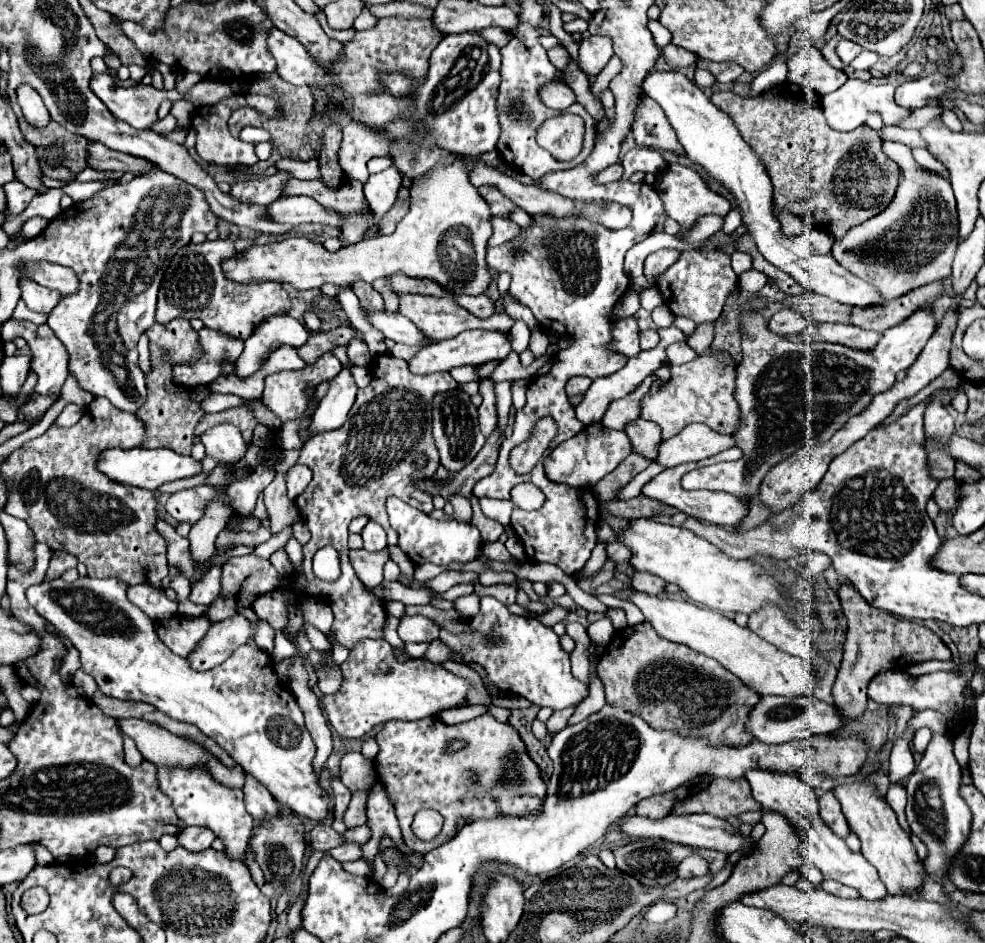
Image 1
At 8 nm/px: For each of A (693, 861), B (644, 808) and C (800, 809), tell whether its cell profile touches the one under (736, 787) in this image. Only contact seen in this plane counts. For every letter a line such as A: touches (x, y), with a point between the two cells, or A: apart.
A: apart
B: touches (677, 803)
C: touches (752, 794)

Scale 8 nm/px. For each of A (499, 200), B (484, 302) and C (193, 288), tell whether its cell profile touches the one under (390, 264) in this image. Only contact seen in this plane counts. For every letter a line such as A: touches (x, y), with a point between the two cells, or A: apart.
A: touches (485, 200)
B: touches (468, 295)
C: touches (244, 282)

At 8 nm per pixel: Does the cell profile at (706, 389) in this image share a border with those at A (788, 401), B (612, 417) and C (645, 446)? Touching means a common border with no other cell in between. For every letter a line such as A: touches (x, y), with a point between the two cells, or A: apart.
A: touches (737, 401)
B: touches (642, 402)
C: touches (654, 423)

